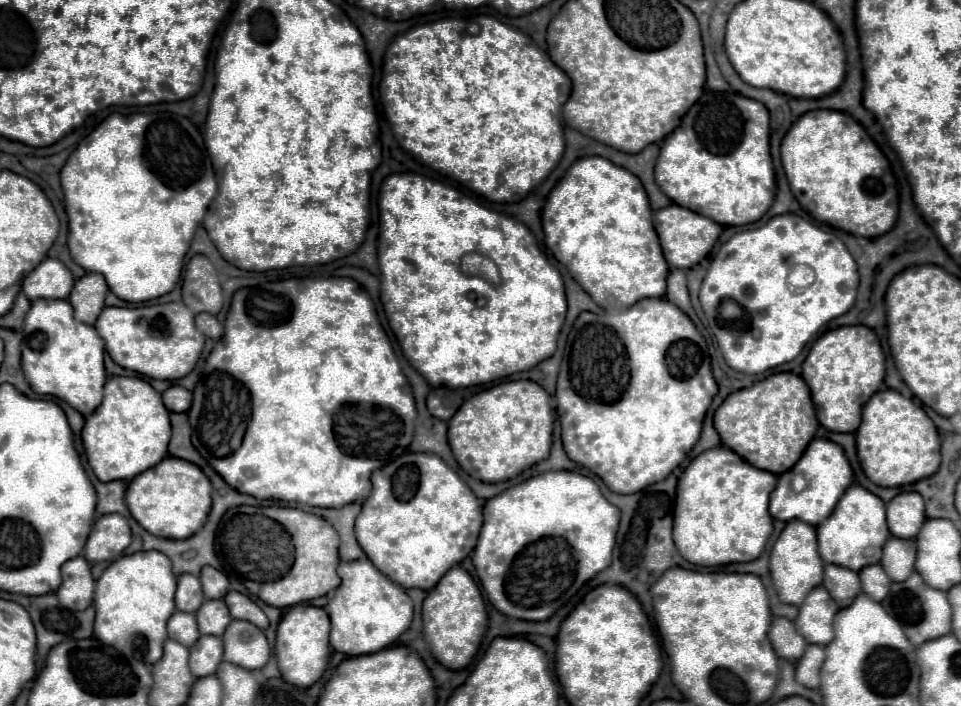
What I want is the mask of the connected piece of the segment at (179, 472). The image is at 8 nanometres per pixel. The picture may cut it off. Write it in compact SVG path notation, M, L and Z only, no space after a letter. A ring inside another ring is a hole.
M166 456L156 468L138 474L126 490L126 504L132 518L150 534L162 538L190 538L196 534L210 512L212 484L206 474L180 458Z

